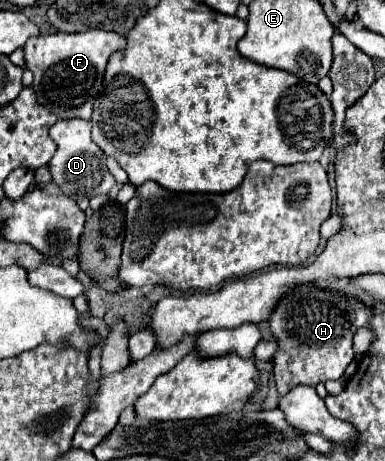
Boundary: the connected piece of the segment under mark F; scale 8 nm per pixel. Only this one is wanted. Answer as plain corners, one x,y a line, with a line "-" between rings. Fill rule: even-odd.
91,29
85,33
47,33
31,37
25,51
25,67
33,73
33,89
39,103
59,119
89,119
93,101
99,95
107,59
113,51
125,47
125,37
113,31

